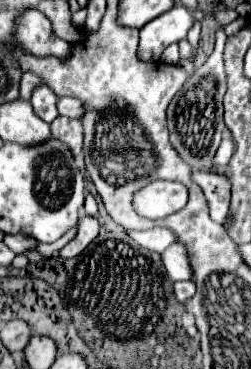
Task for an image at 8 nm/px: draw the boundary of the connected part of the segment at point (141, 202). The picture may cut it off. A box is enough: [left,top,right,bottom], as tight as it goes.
[133,180,187,220]

